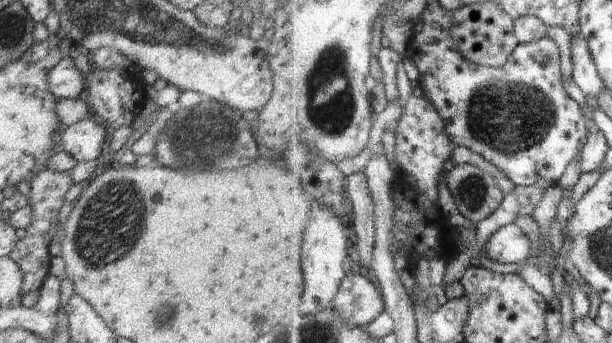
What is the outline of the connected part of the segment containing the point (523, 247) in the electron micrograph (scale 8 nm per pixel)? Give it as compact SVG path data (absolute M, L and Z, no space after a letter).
M517 223L497 230L489 242L487 252L490 257L503 263L523 263L531 255L532 241Z

